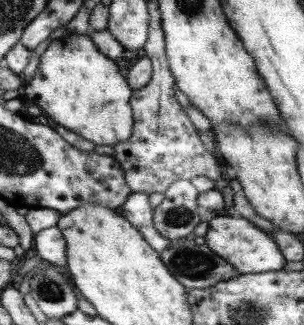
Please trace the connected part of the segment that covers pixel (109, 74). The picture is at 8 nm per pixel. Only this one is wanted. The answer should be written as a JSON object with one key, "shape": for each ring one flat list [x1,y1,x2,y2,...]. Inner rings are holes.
{"shape":[[77,32,69,33,67,36,58,38,57,40,51,42,51,45,41,56,41,64,37,73,34,78,24,86,23,93,25,94,27,103,39,106,45,115,48,113,48,115,50,115,52,119,56,119,60,125,74,131,75,133,78,133,79,135,82,135,83,137,86,137,86,139,90,141,94,141,96,146,106,145,114,147,118,143,125,143,126,141,129,141,129,138,133,136,133,109,130,109,130,95,133,95,132,86,128,87,126,79,120,75,120,69,118,69,118,65,114,63,114,60,106,57,106,54,103,54,101,50,98,49,98,46,94,44,94,38,90,36,90,32,86,35,82,35]]}

